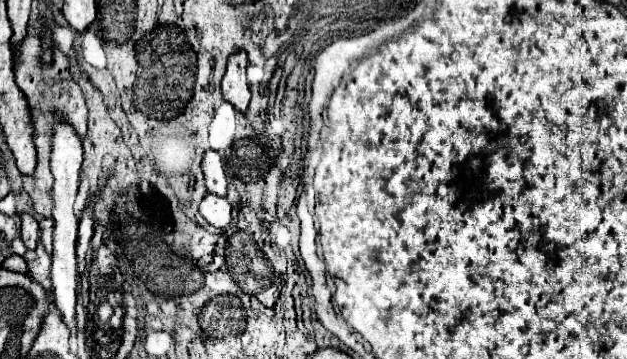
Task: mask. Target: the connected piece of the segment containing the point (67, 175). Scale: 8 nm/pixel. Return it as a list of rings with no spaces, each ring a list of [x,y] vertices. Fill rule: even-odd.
[[[66,123],[54,125],[54,141],[52,141],[52,157],[50,169],[54,175],[54,251],[52,251],[52,297],[54,305],[58,307],[64,323],[68,325],[70,333],[76,335],[76,287],[78,287],[78,257],[76,257],[76,239],[78,239],[78,219],[74,215],[74,199],[78,193],[80,183],[80,167],[82,167],[82,141],[74,133],[74,129]]]

